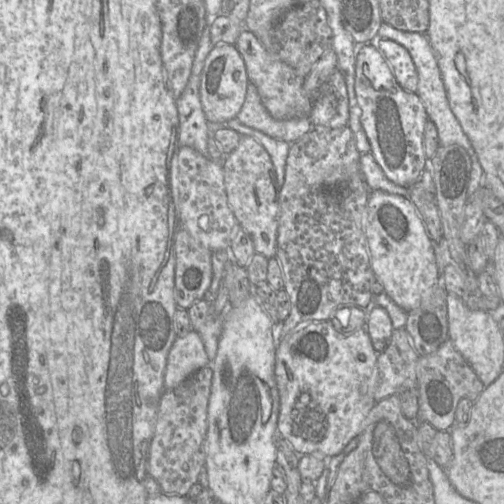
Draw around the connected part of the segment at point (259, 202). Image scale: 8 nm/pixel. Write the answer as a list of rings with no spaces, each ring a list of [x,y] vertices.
[[[241,136],[238,146],[222,161],[228,204],[241,228],[250,235],[256,253],[276,257],[280,188],[266,149],[253,137]]]

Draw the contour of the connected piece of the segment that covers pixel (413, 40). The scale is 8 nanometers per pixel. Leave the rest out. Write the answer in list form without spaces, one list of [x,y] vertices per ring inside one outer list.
[[[382,22],[378,31],[378,38],[396,41],[404,46],[410,53],[419,77],[418,89],[416,93],[423,103],[429,120],[431,120],[437,128],[440,146],[454,144],[459,145],[467,151],[471,158],[472,170],[468,187],[468,196],[472,195],[480,187],[485,186],[484,172],[479,163],[477,153],[475,152],[470,140],[464,133],[459,121],[450,109],[446,89],[437,62],[437,56],[430,45],[428,36],[426,33],[399,30],[386,22]]]

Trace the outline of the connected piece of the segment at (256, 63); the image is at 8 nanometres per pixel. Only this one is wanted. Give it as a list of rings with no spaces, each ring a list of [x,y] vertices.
[[[247,29],[241,31],[235,46],[244,60],[249,81],[256,86],[264,107],[273,118],[289,120],[310,116],[313,102],[303,89],[305,77],[300,76],[285,62],[275,58],[266,50],[260,39]]]

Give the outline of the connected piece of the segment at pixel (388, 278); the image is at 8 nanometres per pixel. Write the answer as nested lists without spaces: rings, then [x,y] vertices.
[[[370,191],[366,212],[366,238],[369,248],[371,268],[384,287],[384,292],[399,307],[409,312],[418,308],[439,281],[434,244],[428,237],[424,226],[409,199],[382,191]]]

